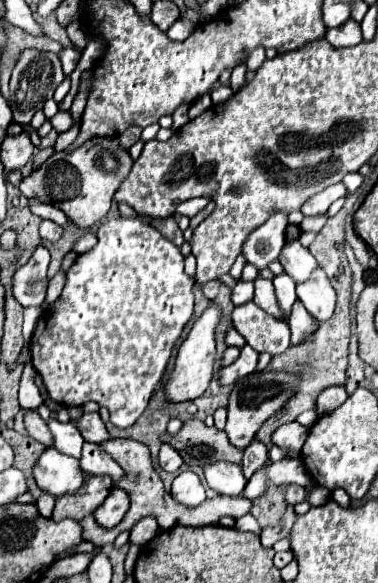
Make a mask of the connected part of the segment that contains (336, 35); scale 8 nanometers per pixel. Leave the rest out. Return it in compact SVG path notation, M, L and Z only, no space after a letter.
M350 20L342 26L336 26L336 28L330 28L326 32L326 40L336 46L336 48L346 48L346 46L356 46L362 42L362 34L360 34L360 24Z

